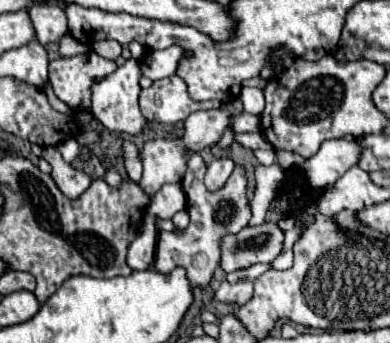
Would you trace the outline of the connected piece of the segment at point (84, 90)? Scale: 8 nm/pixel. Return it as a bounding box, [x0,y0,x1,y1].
[48,52,116,112]

